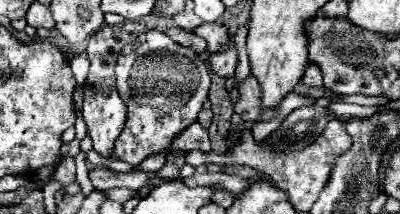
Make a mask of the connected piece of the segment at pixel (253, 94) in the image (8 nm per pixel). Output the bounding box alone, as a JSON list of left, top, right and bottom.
[234,76,276,120]

